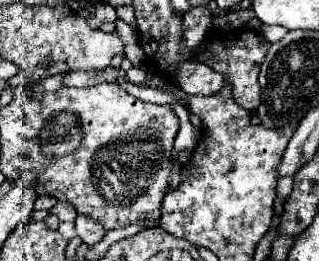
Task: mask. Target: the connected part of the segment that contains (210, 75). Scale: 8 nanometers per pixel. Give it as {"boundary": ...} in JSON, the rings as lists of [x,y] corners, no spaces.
{"boundary":[[[184,61],[180,63],[180,75],[174,77],[180,89],[188,95],[216,95],[224,87],[224,77],[210,67],[204,67],[204,63],[192,63]]]}

